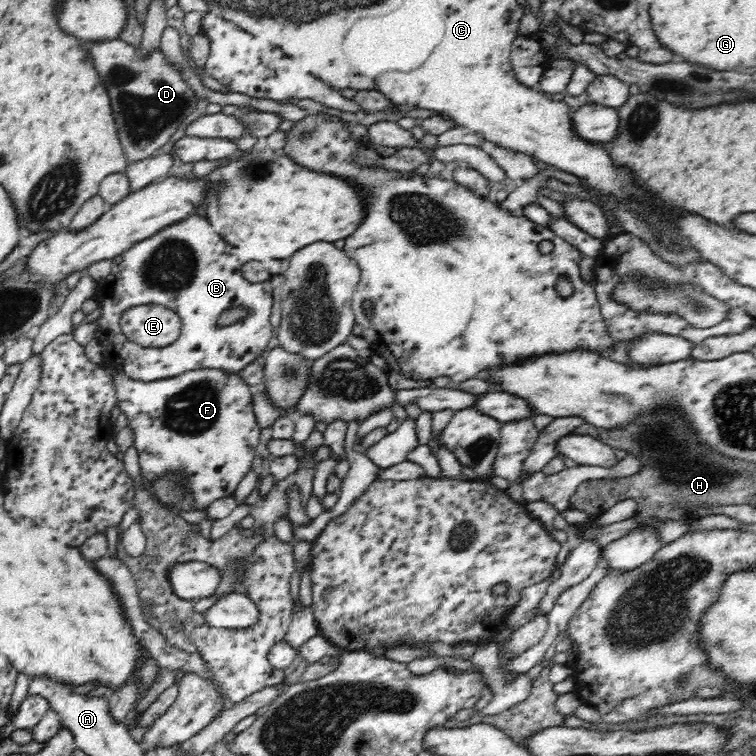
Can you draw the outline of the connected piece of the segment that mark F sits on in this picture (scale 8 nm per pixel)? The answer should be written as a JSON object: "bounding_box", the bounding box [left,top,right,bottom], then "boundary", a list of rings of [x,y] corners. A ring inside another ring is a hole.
{"bounding_box":[114,370,262,512],"boundary":[[[121,370],[118,371],[118,376],[114,380],[114,387],[117,396],[117,406],[126,416],[127,427],[131,428],[133,432],[133,447],[138,453],[139,467],[141,475],[147,478],[152,485],[158,483],[160,478],[164,476],[176,476],[178,482],[178,489],[184,491],[191,498],[191,511],[202,512],[205,511],[214,500],[220,500],[224,496],[231,496],[240,484],[241,480],[250,472],[252,462],[256,456],[256,448],[258,448],[258,441],[260,438],[260,431],[262,428],[257,424],[254,418],[253,408],[251,405],[252,389],[248,385],[242,383],[238,379],[238,374],[226,374],[219,370],[190,370],[176,376],[176,378],[164,378],[159,381],[142,382],[128,378]]]}

